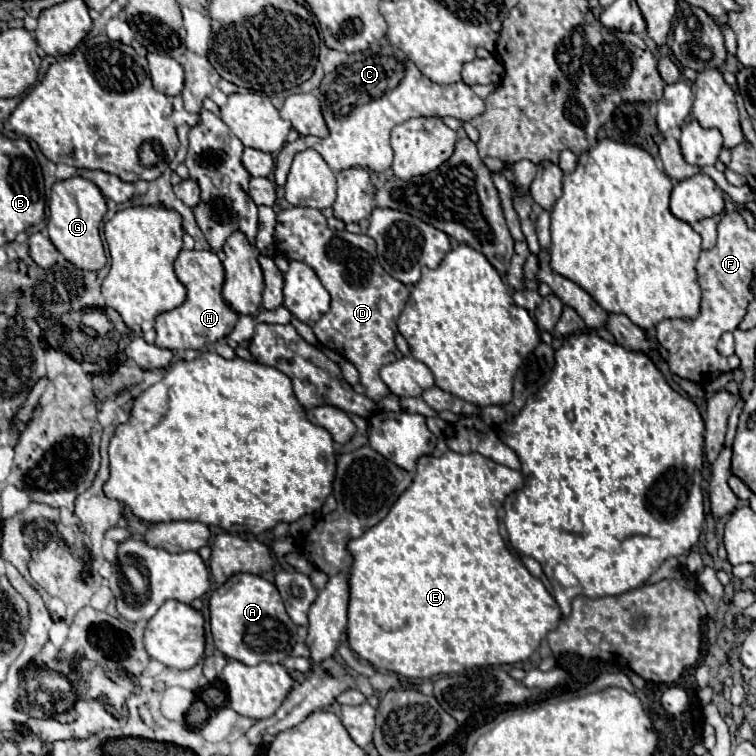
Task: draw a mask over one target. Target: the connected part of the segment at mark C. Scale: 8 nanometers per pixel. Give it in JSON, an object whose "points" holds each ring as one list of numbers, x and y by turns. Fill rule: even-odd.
{"points":[[391,44,351,54,349,60,343,66,339,66,335,74,327,74,323,78,319,90,321,112,329,126,329,136,309,136,285,144,281,156,277,156,277,164,273,170,275,186,285,184,293,156,305,150,307,146,317,150,331,170,361,166,373,172,383,172,393,162,393,150,389,148,389,132,393,126,417,116,453,116,465,122,485,112,485,100,479,98,465,82,431,82,419,72,419,68,407,58,407,54,403,54,399,48]]}

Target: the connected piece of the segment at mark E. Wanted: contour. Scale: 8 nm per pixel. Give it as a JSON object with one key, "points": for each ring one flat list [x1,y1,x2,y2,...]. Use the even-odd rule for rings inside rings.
{"points":[[445,452,443,456,421,456,417,460,417,474,411,482,411,486,397,498,397,502,391,506,389,514,369,528,363,536,357,540,351,540,347,544,347,550,353,556,353,564,349,570,349,624,347,624,347,642,349,648,363,660,371,662,371,665,379,673,394,673,409,680,427,680,439,675,451,675,467,668,479,668,479,666,497,666,497,664,515,664,527,660,539,646,539,642,557,628,561,610,555,602,555,598,545,590,543,582,539,578,533,578,529,570,507,550,505,540,499,532,499,516,497,510,503,504,505,496,513,492,513,488,521,488,521,472,511,470,507,466,501,466,477,452,473,454,457,454,457,452]]}

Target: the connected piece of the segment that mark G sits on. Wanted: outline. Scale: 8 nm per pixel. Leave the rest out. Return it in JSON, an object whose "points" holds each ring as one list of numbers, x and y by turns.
{"points":[[69,178,55,182,51,188,51,200,49,200,49,220,47,220,47,230,49,230,49,240,53,246,81,270,101,270,105,266,105,252,103,252,103,242,99,236,99,224,107,212,105,198,101,196,101,190,81,178]]}

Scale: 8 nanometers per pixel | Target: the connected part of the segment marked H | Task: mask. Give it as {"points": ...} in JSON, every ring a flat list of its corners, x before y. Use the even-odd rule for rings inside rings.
{"points":[[181,250,175,260,175,274,187,288,187,298,181,306,161,312,155,318,155,344,169,350,201,350,203,346,225,338,235,328,239,316,221,298,225,270,217,254,211,250]]}

